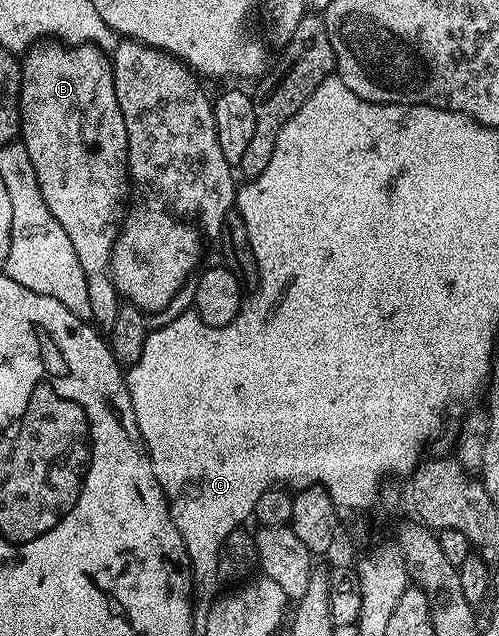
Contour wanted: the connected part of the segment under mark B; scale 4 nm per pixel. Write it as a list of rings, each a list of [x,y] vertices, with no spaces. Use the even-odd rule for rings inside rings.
[[[39,43],[28,49],[22,58],[21,72],[21,140],[25,151],[29,151],[29,159],[33,159],[33,171],[37,171],[41,199],[45,199],[49,215],[53,215],[53,219],[61,223],[65,235],[69,235],[69,243],[73,243],[73,251],[77,251],[81,271],[85,271],[87,276],[90,320],[100,330],[109,331],[117,319],[121,298],[108,273],[115,240],[119,238],[125,210],[128,208],[127,185],[129,186],[125,119],[121,119],[121,107],[117,107],[117,91],[113,87],[110,56],[98,45],[64,47],[59,43]]]

